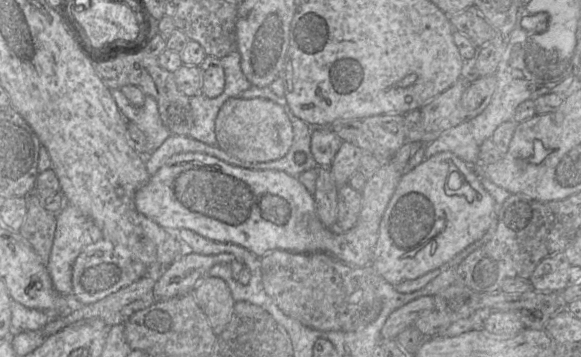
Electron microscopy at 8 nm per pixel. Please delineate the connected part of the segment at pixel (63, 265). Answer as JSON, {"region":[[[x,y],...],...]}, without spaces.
{"region":[[[71,204],[56,214],[56,231],[53,246],[48,260],[45,262],[54,288],[63,296],[72,295],[72,267],[82,250],[100,239],[103,234],[96,223]]]}

